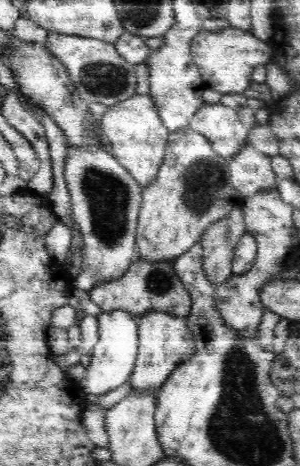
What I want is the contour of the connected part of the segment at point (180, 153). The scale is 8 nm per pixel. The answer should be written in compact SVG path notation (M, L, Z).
M190 126L182 128L181 131L170 132L157 176L147 186L142 187L142 202L136 228L140 258L150 262L173 262L200 242L203 231L210 224L221 220L234 208L241 207L242 203L243 197L230 183L228 159L215 152L207 137Z

